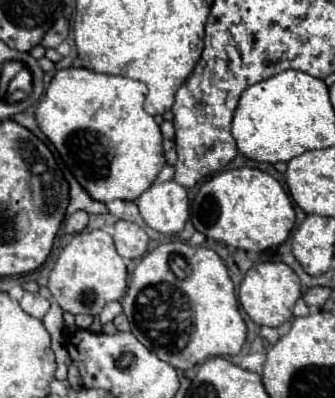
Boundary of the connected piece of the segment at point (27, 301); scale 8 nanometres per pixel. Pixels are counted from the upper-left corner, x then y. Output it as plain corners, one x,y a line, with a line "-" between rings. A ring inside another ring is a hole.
29,291
21,297
19,303
21,303
23,311
29,313
31,317
35,317
35,319
43,319
45,313
49,311
49,307
51,307
51,301
49,299
41,297
39,293
29,293

